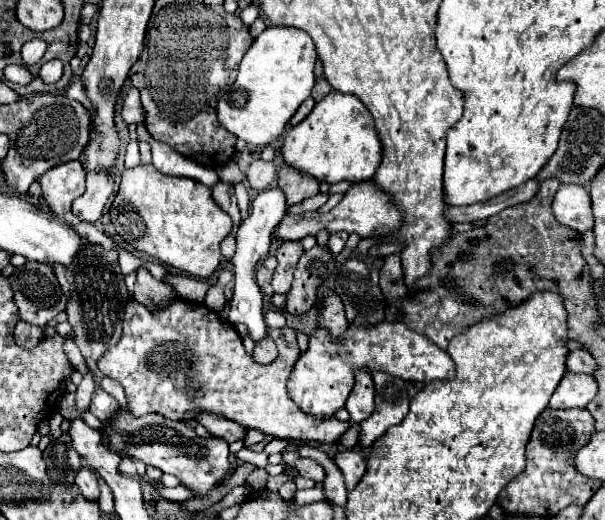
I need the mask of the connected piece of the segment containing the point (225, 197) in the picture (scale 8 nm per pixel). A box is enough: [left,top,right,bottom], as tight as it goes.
[212,182,242,226]

